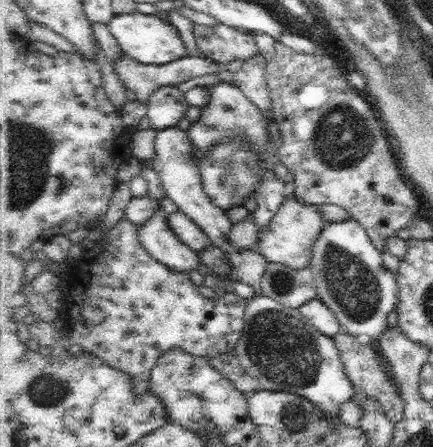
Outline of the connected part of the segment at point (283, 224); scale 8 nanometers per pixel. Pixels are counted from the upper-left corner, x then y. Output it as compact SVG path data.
M291 189L278 216L274 217L274 223L261 237L261 252L270 262L284 263L296 269L309 271L318 239L321 239L327 223L318 205L302 201Z

